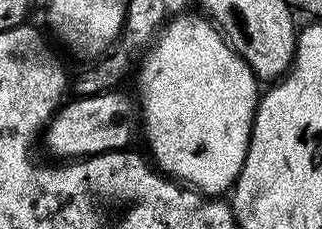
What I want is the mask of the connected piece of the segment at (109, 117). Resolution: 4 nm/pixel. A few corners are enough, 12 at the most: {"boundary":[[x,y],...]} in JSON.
{"boundary":[[106,92],[64,101],[41,135],[52,159],[127,150],[137,106]]}

